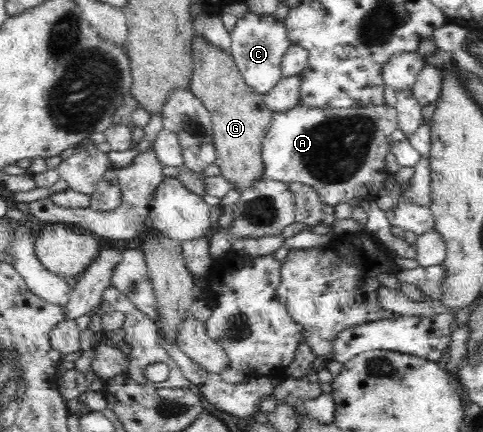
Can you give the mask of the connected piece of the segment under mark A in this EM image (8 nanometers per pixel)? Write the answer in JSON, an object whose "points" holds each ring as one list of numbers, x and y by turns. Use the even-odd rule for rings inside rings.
{"points":[[299,103,286,112,272,115,270,129,262,144,263,178,310,186,322,202,330,205,350,203,352,199,376,199,376,195,390,185,396,176,386,169,386,153,391,149,391,134,398,129,397,110,387,103,382,106,354,106,347,109,310,108]]}

